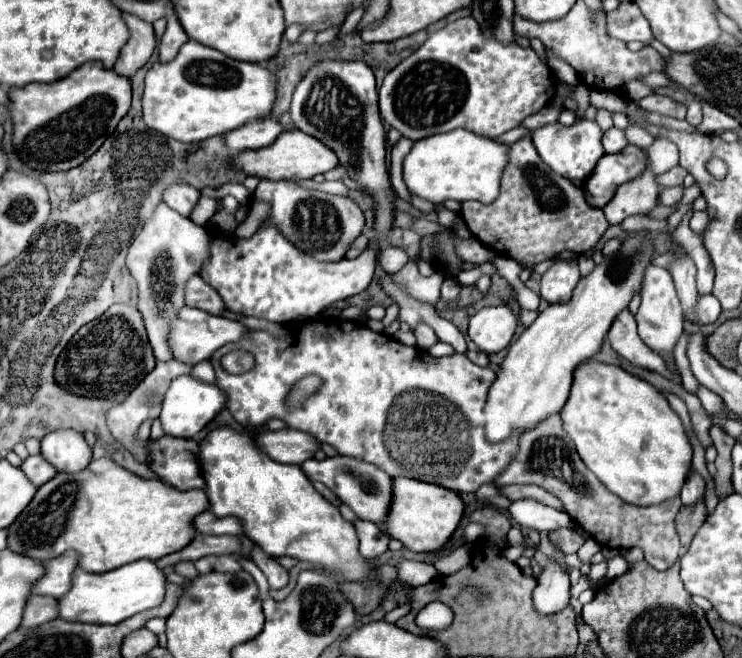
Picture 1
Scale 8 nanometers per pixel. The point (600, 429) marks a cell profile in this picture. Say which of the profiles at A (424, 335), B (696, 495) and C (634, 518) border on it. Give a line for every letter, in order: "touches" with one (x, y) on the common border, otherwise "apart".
A: apart
B: touches (684, 482)
C: touches (599, 479)

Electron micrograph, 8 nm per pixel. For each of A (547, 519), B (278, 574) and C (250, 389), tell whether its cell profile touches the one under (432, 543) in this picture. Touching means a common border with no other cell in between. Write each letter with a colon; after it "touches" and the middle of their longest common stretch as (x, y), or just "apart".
A: apart
B: apart
C: touches (429, 483)

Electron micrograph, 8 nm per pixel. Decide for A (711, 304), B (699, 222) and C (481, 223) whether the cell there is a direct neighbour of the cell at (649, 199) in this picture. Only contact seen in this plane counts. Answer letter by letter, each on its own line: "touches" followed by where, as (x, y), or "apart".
A: apart
B: apart
C: touches (605, 216)

